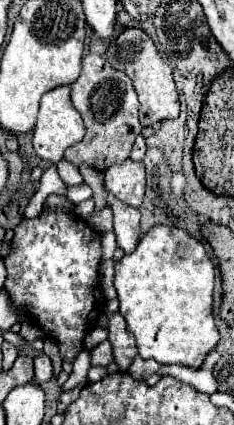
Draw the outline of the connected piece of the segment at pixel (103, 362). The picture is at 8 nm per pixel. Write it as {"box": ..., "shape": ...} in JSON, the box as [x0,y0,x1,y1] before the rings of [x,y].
{"box":[91,341,113,367],"shape":[[[103,341],[99,343],[91,353],[91,365],[101,365],[101,367],[107,367],[107,363],[113,359],[113,353],[111,353],[111,343],[109,341]]]}

